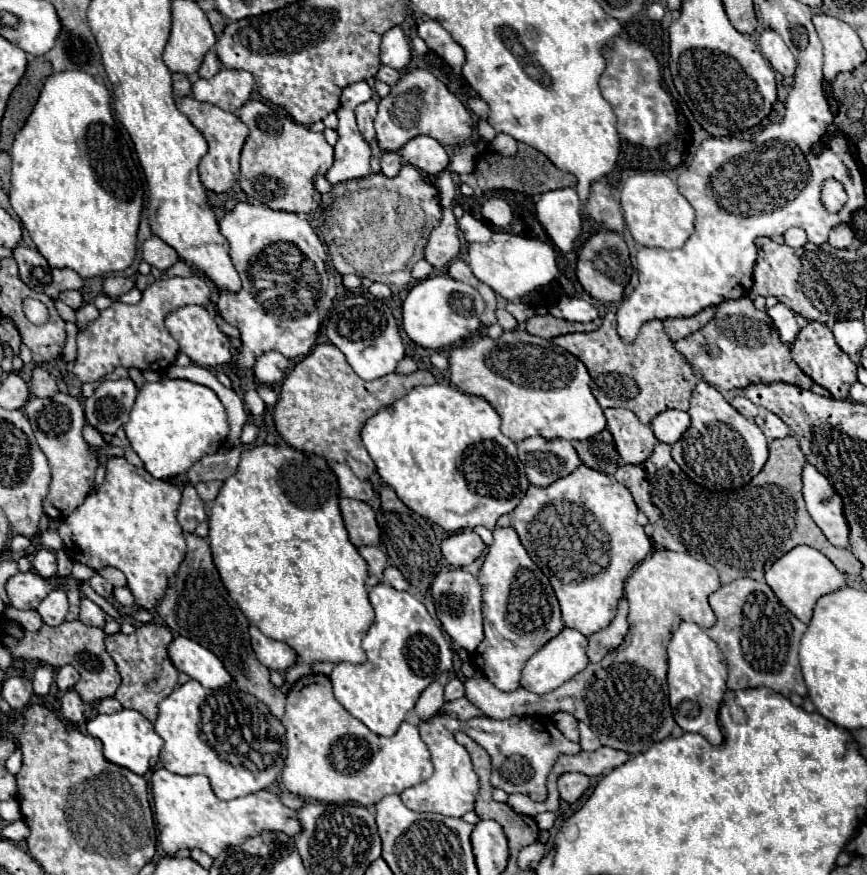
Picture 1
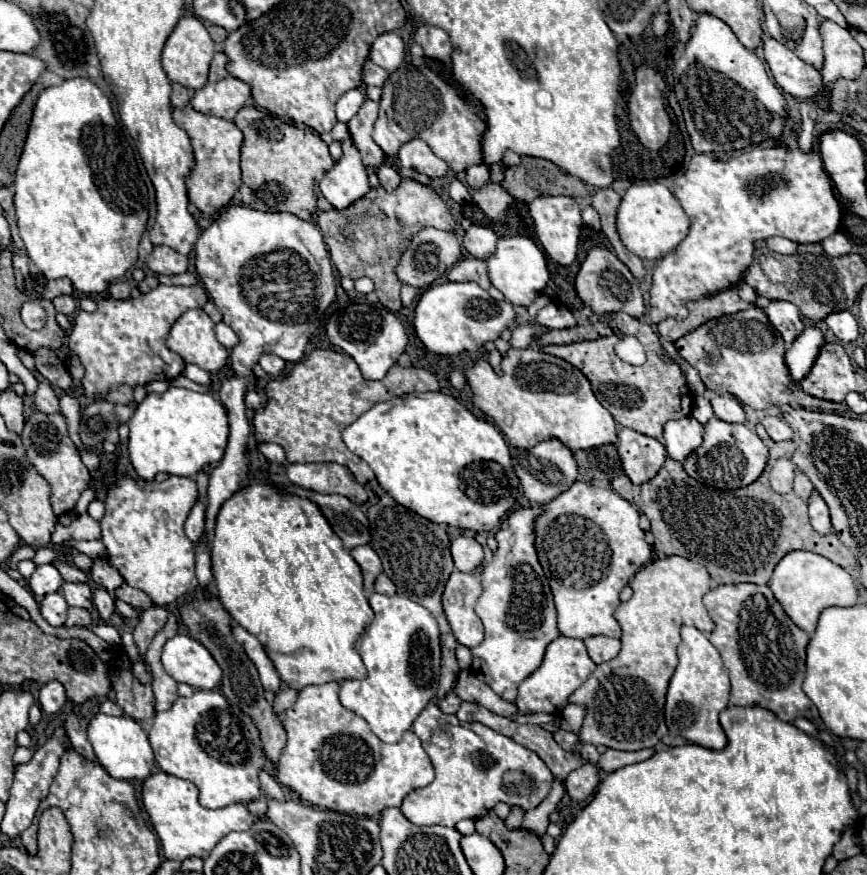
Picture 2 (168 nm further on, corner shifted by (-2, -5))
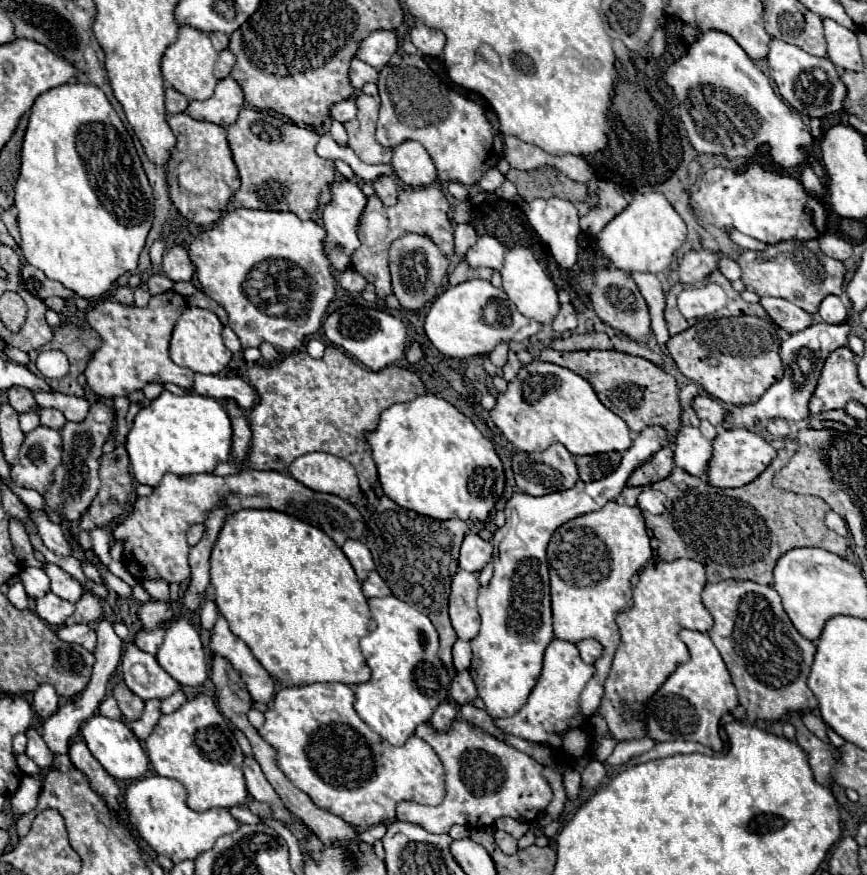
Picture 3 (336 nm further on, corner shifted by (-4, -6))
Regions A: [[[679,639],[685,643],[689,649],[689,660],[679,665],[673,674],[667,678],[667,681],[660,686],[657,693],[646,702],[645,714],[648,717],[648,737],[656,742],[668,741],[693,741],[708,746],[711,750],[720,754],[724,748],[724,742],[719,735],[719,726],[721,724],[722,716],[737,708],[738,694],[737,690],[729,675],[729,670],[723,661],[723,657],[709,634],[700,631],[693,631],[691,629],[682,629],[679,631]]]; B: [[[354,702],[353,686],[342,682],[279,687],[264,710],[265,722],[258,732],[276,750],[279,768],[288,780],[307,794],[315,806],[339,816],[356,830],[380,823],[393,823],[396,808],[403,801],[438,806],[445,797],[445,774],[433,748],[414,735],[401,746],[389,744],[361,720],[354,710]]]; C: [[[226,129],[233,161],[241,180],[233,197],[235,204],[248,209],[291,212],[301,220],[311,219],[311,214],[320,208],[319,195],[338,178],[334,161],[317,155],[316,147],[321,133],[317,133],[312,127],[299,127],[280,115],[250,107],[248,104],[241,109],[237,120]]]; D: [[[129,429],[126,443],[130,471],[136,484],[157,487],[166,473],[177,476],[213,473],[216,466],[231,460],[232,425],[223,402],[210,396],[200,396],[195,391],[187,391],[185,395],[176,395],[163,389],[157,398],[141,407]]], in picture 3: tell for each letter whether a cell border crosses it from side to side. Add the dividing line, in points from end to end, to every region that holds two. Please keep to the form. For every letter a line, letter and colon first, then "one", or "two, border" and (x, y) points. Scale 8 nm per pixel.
A: one
B: one
C: one
D: one

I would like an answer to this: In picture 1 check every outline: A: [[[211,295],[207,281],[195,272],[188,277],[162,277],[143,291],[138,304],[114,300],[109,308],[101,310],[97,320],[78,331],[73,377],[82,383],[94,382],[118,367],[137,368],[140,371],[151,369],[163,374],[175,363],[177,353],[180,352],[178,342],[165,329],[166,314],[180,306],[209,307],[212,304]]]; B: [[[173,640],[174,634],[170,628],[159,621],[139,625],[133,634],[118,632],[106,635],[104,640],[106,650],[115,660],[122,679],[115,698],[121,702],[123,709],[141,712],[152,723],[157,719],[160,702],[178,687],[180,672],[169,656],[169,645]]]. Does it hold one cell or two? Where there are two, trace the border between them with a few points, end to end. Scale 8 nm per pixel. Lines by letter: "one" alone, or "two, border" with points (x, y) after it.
A: one
B: one

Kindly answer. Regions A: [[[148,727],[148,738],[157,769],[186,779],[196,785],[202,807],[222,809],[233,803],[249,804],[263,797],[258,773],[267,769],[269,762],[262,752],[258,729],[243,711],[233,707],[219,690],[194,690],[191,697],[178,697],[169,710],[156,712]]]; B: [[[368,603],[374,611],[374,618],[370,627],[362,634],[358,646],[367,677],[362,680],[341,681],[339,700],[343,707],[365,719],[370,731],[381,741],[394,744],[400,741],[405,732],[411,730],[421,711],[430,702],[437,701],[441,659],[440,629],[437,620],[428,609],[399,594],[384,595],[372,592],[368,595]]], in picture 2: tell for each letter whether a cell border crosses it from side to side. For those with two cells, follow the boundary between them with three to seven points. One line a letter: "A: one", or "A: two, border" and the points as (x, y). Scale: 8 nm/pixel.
A: one
B: one

